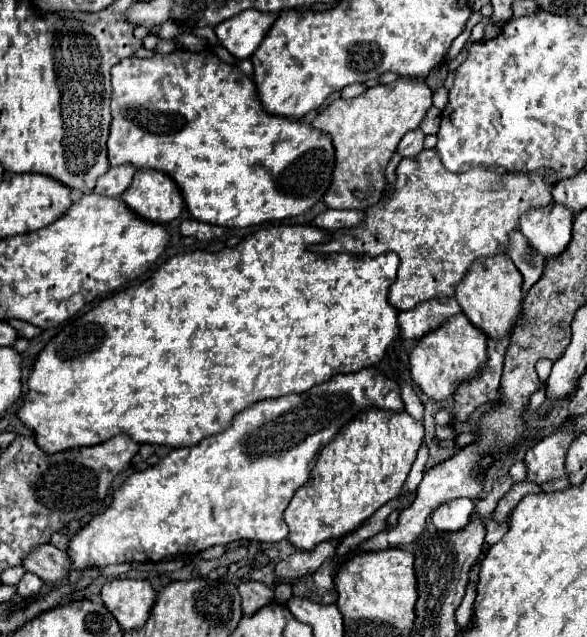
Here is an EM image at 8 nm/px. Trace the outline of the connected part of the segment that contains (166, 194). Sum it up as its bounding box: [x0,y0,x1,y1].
[122,170,184,224]

